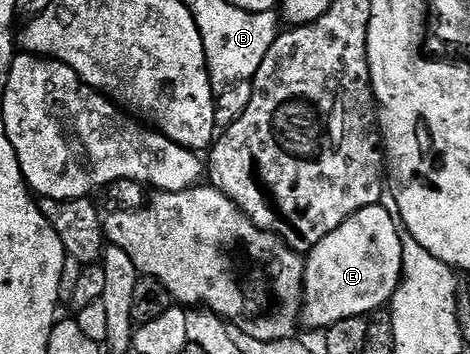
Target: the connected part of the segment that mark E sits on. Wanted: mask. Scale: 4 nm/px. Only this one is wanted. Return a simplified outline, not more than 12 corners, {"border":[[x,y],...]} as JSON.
{"border":[[356,212],[305,259],[302,322],[370,316],[402,281],[400,226]]}

